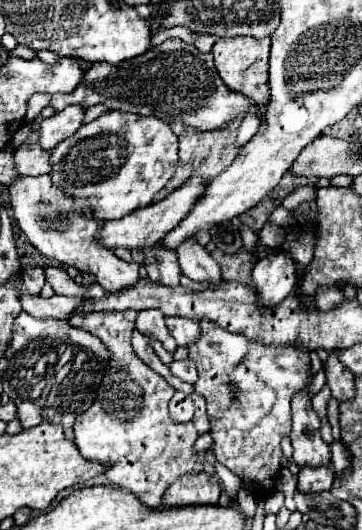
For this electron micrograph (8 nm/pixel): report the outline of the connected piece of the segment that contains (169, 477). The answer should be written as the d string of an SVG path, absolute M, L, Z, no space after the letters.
M99 311L99 313L79 313L75 315L75 319L71 319L71 327L79 327L89 331L91 335L99 337L103 343L107 343L107 347L113 351L113 359L107 365L107 375L103 377L103 383L99 385L99 391L95 395L95 403L83 413L79 415L79 419L75 421L75 445L79 449L79 453L87 459L87 461L95 461L95 463L107 463L105 469L105 477L113 487L119 489L129 489L145 507L159 507L165 489L175 483L175 479L179 479L181 475L187 475L193 471L195 459L197 455L191 451L191 445L195 443L195 439L199 437L193 423L175 423L171 421L169 413L167 413L167 403L171 399L171 395L175 393L175 389L153 369L149 369L131 349L131 331L135 329L135 317L137 311Z

